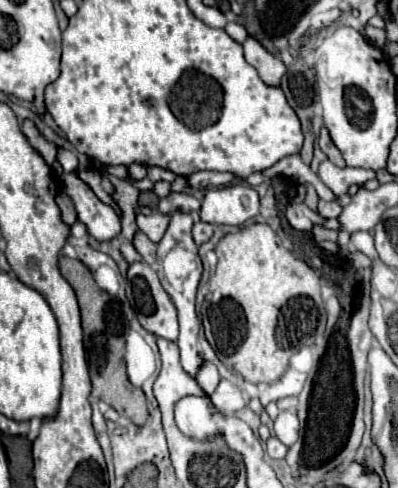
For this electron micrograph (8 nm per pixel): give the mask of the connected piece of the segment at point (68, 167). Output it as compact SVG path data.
M58 146L56 160L58 160L58 162L60 162L60 166L64 168L64 172L72 172L72 170L76 170L76 166L78 166L76 156L74 156L72 152L68 152L66 148L62 148L62 146Z

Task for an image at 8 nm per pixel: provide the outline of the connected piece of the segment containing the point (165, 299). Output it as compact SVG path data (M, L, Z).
M134 262L126 276L126 296L134 306L140 324L166 340L178 338L176 306L160 286L156 272L146 262Z

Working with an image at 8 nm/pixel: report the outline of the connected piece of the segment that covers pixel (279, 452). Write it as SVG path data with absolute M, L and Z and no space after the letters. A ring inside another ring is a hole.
M270 436L268 440L266 440L266 454L270 456L270 458L284 458L286 456L286 446L278 440L278 438L274 438L274 436Z

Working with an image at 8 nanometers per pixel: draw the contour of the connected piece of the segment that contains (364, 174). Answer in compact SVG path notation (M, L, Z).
M324 160L320 164L318 176L336 196L344 196L350 184L366 184L368 180L376 178L376 172L364 168L338 168L330 160Z

